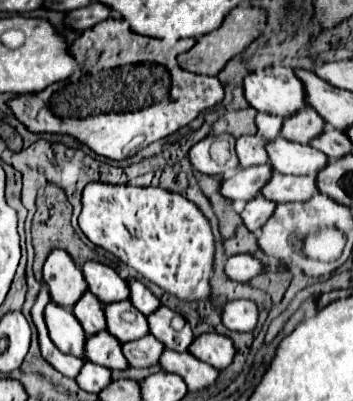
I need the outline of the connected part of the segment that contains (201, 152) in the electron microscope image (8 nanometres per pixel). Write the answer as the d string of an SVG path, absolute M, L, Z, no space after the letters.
M208 136L208 138L200 140L198 144L194 144L194 146L190 148L190 160L192 160L194 168L196 168L198 172L210 174L210 176L222 174L222 166L218 166L218 164L210 158L210 144L212 144L212 140L214 140L214 138Z

